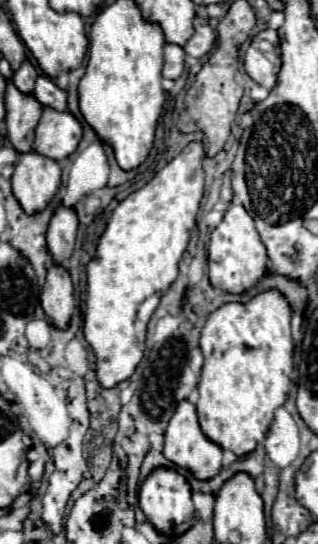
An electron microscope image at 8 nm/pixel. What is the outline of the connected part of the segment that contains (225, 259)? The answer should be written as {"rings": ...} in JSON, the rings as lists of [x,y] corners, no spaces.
{"rings":[[[231,204],[221,224],[211,232],[209,242],[209,282],[229,294],[245,294],[267,272],[267,252],[255,230],[253,218],[241,204]]]}

